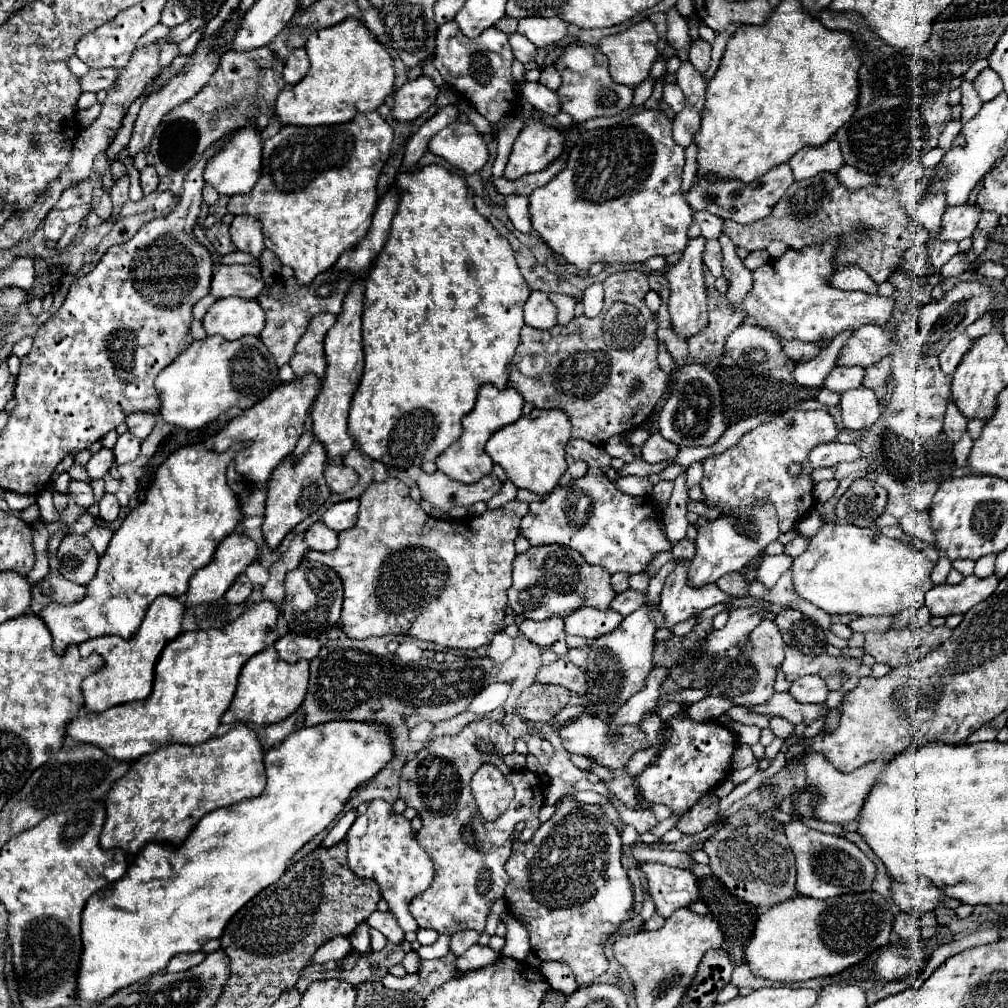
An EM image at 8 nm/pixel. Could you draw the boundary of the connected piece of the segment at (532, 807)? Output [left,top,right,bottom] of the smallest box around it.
[506,770,544,842]

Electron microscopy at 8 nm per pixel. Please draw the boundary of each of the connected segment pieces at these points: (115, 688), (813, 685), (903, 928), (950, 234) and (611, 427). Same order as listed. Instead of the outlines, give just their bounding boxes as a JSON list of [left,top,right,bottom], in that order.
[[78,596,184,712],[788,676,828,704],[894,912,920,940],[942,204,982,240],[510,272,668,444]]

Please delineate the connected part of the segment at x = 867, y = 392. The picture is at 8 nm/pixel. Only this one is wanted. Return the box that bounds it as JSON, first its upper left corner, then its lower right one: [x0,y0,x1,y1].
[840,386,880,430]

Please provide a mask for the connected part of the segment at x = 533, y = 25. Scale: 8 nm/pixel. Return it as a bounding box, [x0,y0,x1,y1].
[518,16,568,48]

